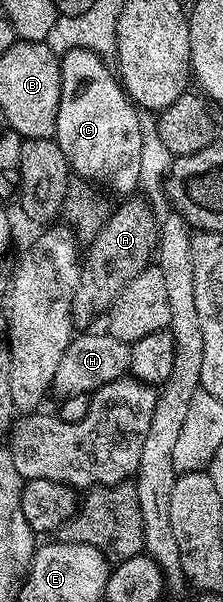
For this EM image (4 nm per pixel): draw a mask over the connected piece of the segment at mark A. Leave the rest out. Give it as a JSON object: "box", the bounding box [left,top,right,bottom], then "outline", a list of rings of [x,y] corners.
{"box":[74,196,159,328],"outline":[[[130,196],[118,207],[109,211],[109,218],[93,235],[90,251],[81,259],[82,275],[74,297],[74,324],[86,328],[97,314],[105,315],[110,305],[122,295],[122,289],[140,272],[151,265],[158,244],[159,219],[154,219],[154,210],[139,196]]]}

